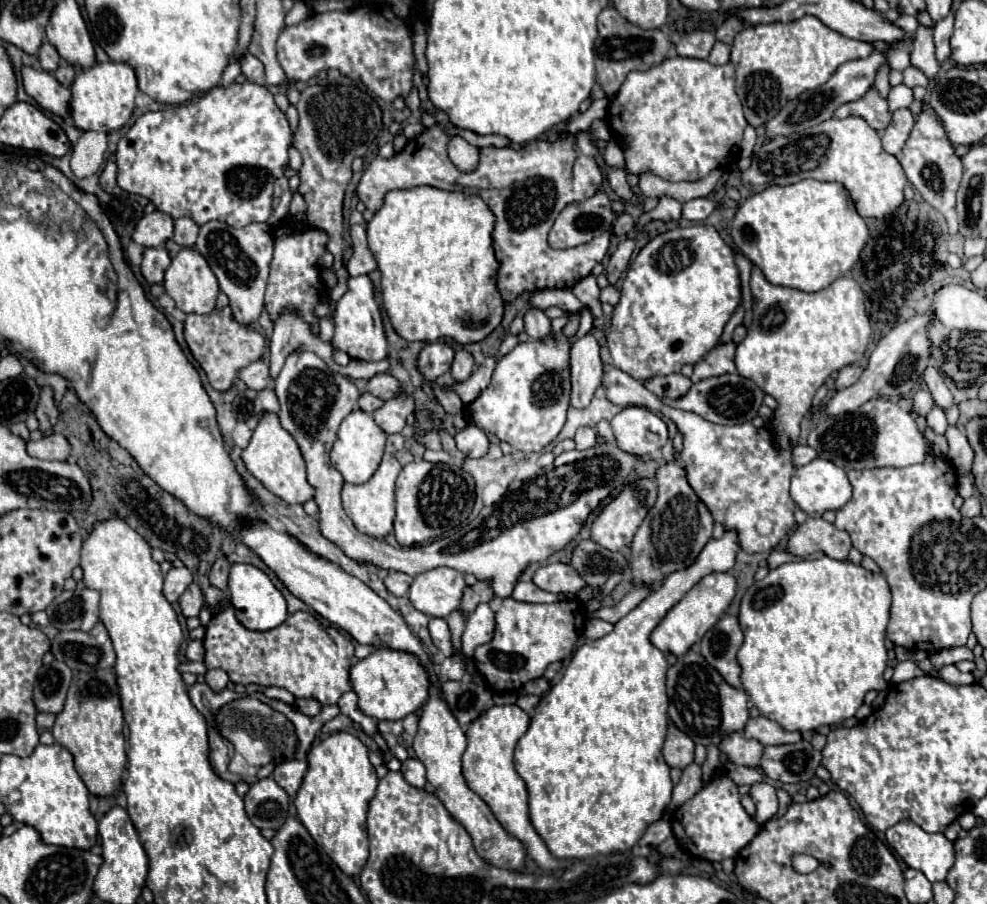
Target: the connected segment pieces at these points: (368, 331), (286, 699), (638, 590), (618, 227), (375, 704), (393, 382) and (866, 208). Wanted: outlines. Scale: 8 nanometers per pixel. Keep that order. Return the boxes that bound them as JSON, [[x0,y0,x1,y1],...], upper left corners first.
[[331,275,389,361],[263,687,295,705],[588,585,651,624],[613,213,635,237],[349,649,427,721],[365,373,403,401],[741,117,907,217]]

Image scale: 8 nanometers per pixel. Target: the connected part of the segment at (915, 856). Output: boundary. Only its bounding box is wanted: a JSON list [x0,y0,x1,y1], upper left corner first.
[887,819,955,883]

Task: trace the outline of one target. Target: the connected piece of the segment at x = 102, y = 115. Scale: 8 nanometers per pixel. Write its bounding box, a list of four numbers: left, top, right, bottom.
[69,63,137,131]

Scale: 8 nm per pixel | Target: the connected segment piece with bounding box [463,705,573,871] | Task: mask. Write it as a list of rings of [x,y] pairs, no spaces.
[[[503,705],[503,707],[489,707],[479,719],[475,719],[467,731],[467,749],[463,753],[463,775],[467,785],[489,805],[495,819],[501,823],[501,827],[515,839],[519,839],[527,855],[545,871],[565,869],[573,861],[567,859],[555,859],[543,839],[537,835],[535,827],[529,819],[529,807],[527,807],[527,787],[525,781],[519,777],[513,765],[513,749],[517,741],[525,735],[529,727],[529,715],[519,709],[517,705]]]

